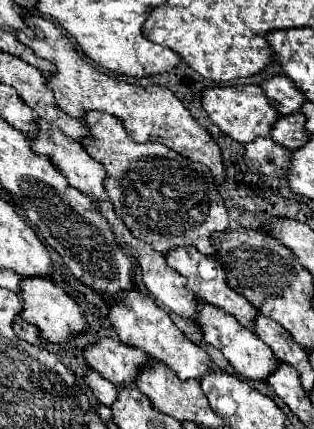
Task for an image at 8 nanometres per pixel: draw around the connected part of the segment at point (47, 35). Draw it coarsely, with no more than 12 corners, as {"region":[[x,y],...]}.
{"region":[[52,21],[16,37],[58,73],[70,117],[118,117],[136,143],[160,141],[226,179],[220,147],[166,87],[116,81]]}

